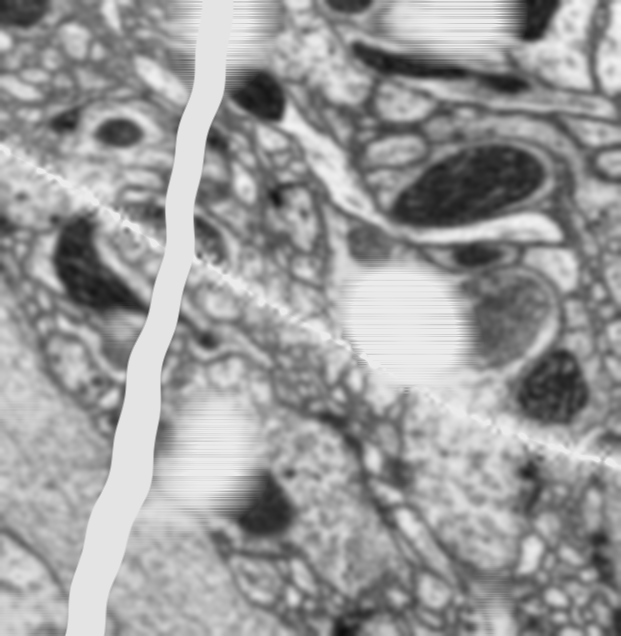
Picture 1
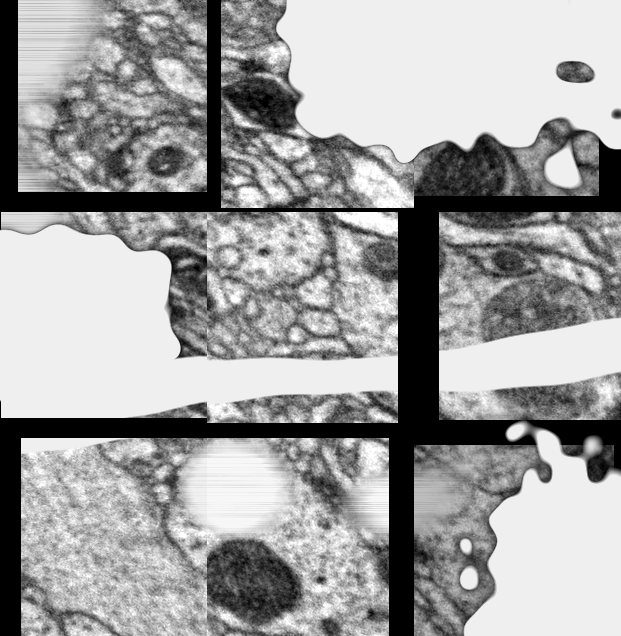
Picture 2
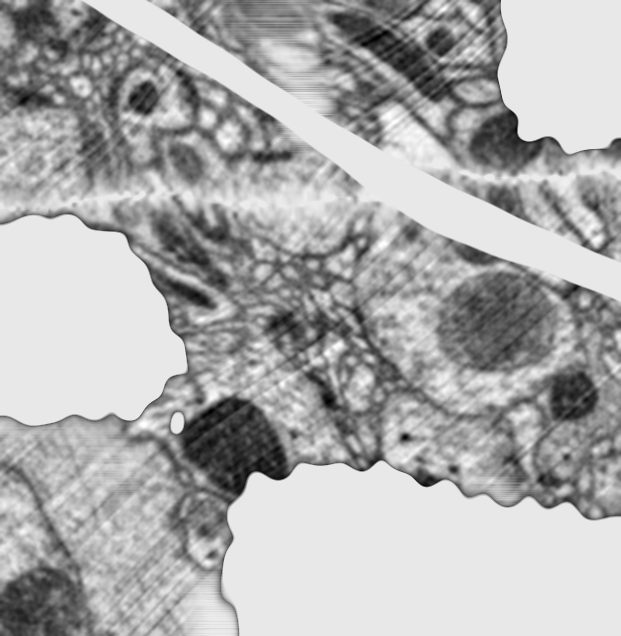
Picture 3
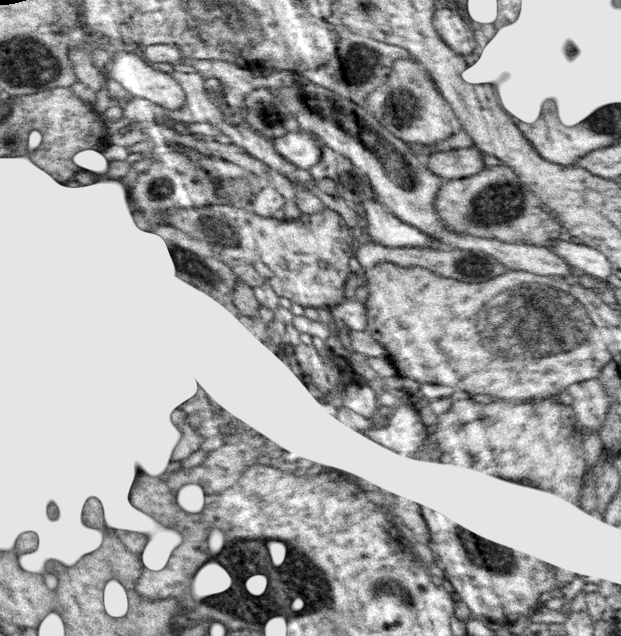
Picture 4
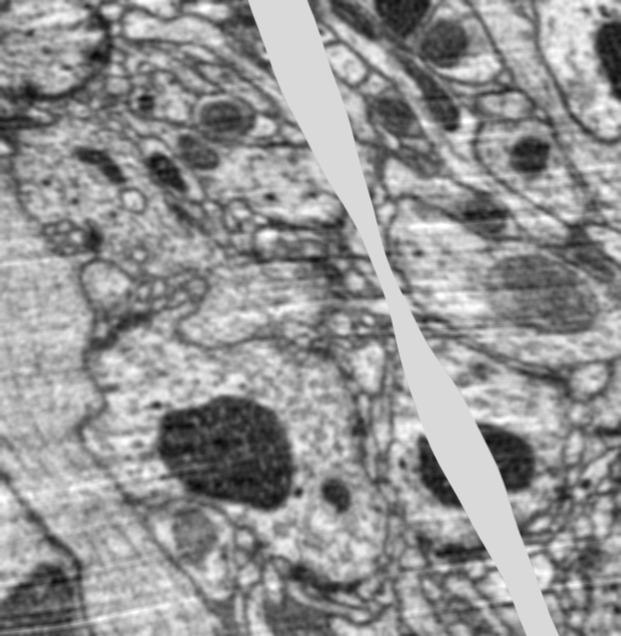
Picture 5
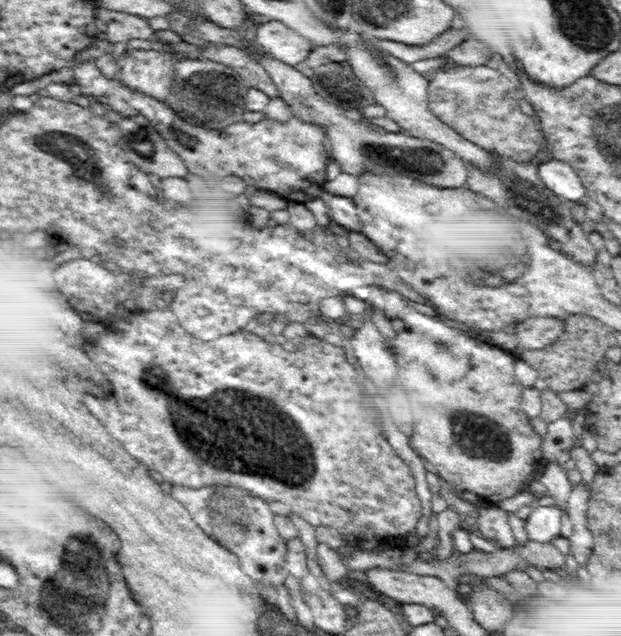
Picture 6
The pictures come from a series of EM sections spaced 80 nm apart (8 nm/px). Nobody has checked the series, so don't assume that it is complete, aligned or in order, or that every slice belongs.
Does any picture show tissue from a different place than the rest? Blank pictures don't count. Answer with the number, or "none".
none

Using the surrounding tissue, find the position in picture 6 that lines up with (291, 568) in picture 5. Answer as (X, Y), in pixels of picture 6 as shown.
(337, 535)

